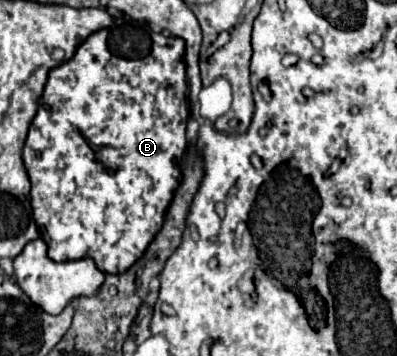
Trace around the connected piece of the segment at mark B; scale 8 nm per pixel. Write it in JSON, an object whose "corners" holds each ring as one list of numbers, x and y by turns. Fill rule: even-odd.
{"corners":[[114,22,112,26,90,34,90,38,86,38,82,46,78,46,70,62,64,62,56,66,54,70,50,70,48,82,44,86,44,94,40,98,38,112,30,124,30,132,22,150,22,159,32,182,30,198,32,198,34,220,36,220,40,238,48,244,48,256,52,260,66,262,66,260,92,258,100,272,122,274,148,250,150,242,154,240,154,234,158,234,158,230,162,228,164,214,174,198,174,190,178,190,182,182,182,172,176,166,178,158,184,154,188,146,188,140,186,140,186,122,188,122,186,66,184,66,182,56,184,56,184,42,180,38,150,32,148,28,136,22]]}

